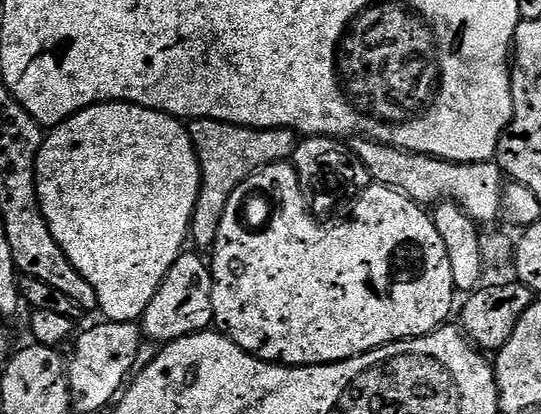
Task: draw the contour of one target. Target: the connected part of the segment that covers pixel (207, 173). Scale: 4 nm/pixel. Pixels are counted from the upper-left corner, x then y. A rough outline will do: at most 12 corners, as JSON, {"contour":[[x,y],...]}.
{"contour":[[187,123],[200,165],[190,242],[216,245],[232,194],[296,150],[294,130]]}

